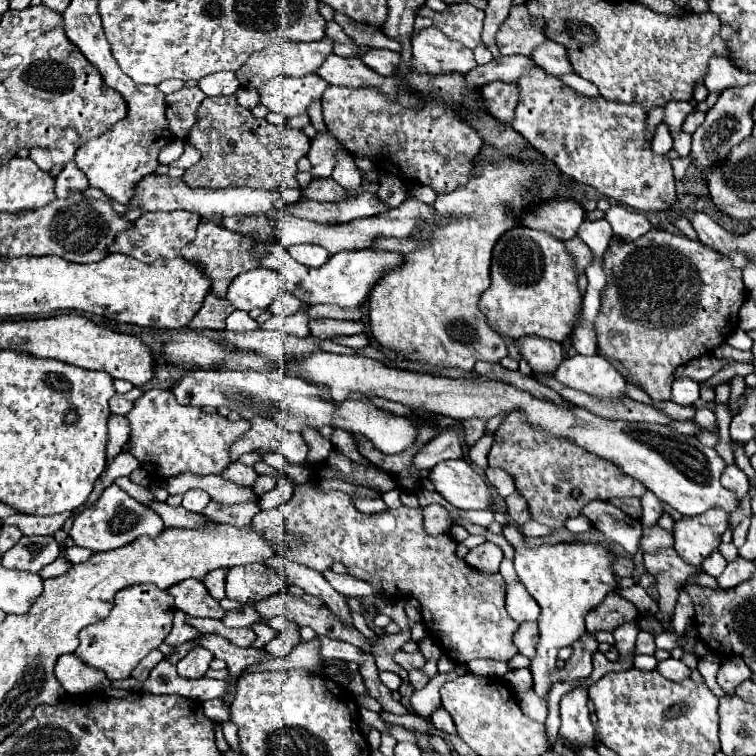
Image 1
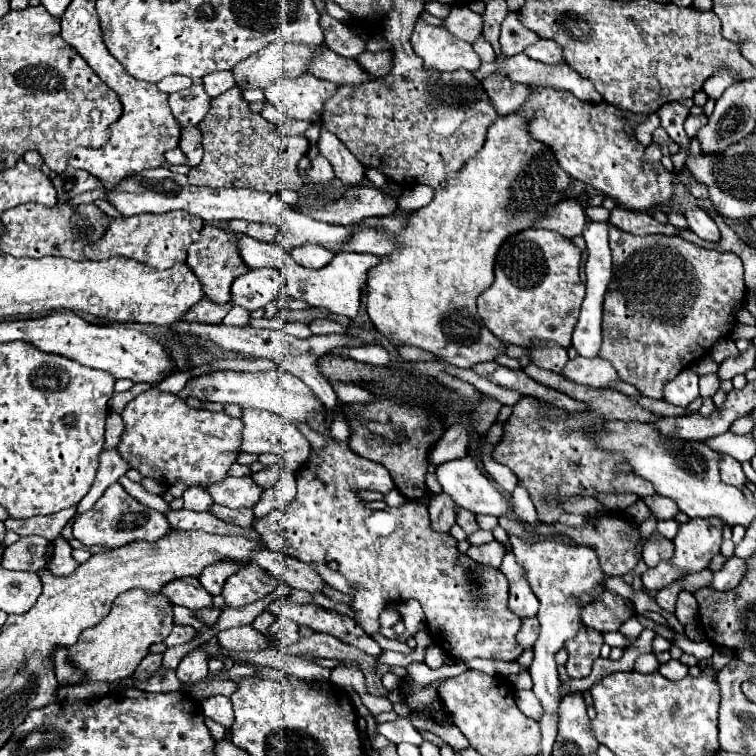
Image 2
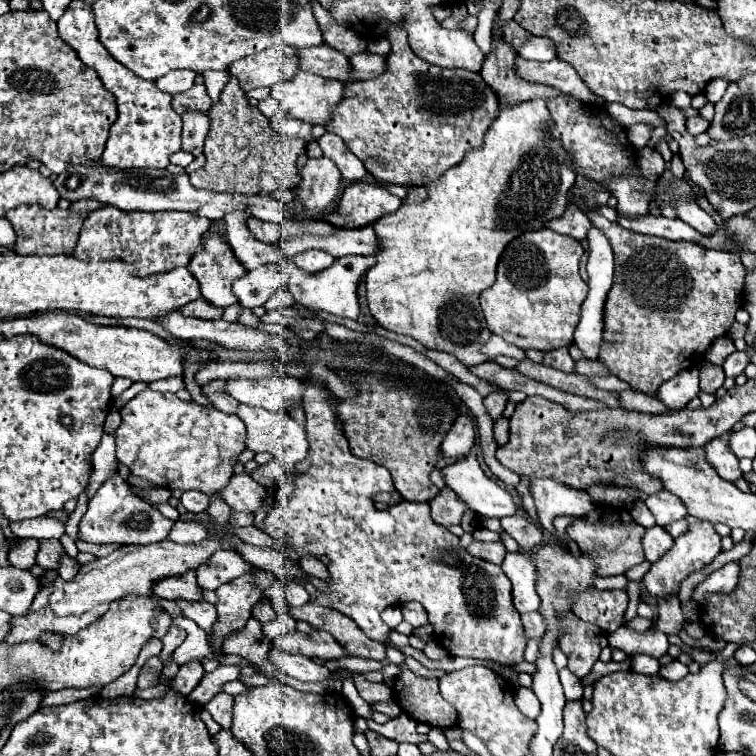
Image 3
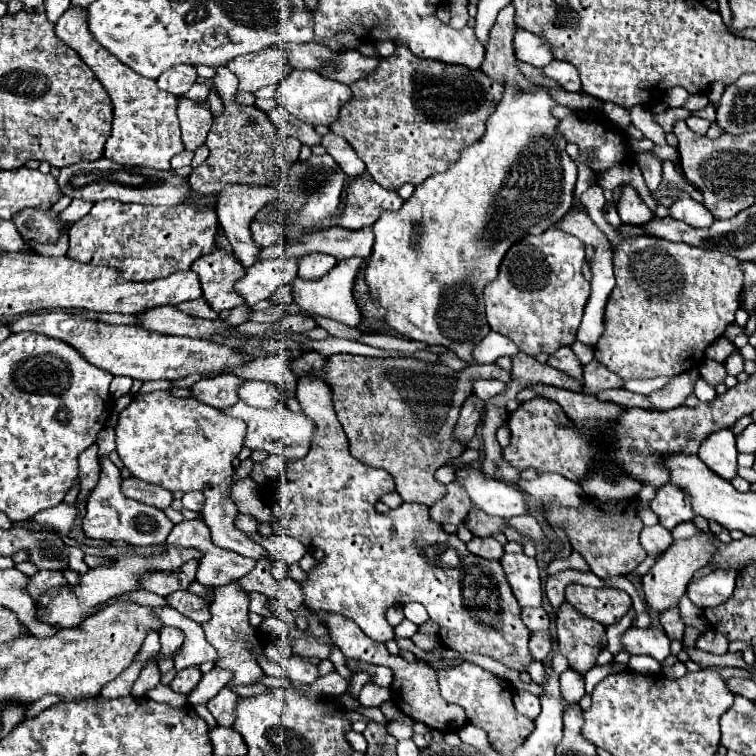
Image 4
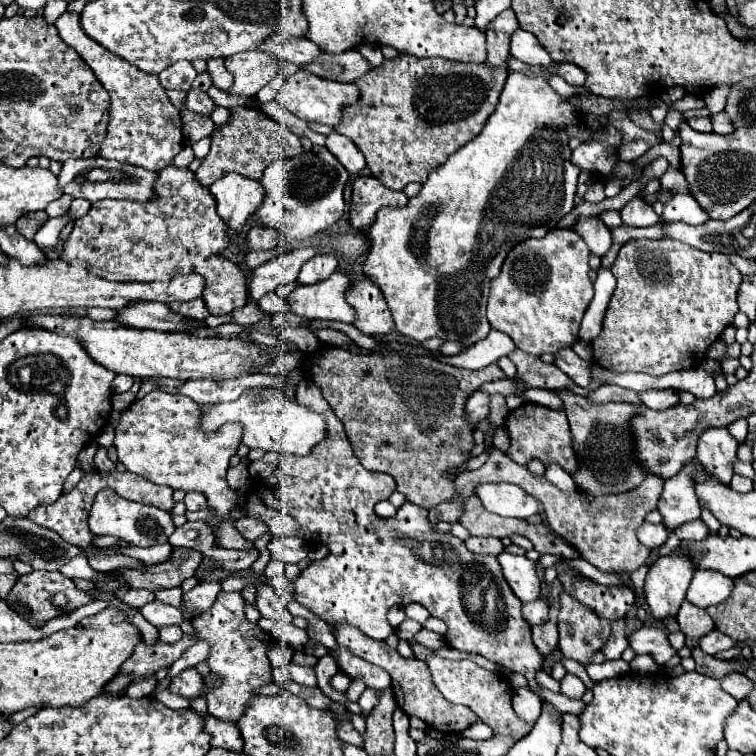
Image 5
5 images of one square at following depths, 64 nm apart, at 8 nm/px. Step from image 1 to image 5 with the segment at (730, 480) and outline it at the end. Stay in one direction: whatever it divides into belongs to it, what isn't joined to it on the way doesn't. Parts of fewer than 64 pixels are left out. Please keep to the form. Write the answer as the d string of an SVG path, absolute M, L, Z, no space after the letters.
M706 428L698 440L698 456L704 470L718 478L722 484L730 484L734 474L732 462L736 456L738 442L726 428Z

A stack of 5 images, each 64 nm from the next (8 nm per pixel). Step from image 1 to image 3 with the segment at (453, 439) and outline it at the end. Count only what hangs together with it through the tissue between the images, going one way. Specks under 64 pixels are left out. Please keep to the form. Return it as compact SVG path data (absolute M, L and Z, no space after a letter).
M464 412L456 418L456 422L452 424L450 432L444 438L444 444L442 444L444 458L464 456L470 452L472 444L474 444L474 422L472 422L470 414Z

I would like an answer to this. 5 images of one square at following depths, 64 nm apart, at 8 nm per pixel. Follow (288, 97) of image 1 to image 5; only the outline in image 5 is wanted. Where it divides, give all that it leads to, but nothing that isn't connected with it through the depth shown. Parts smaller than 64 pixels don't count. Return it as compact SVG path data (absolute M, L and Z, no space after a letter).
M298 70L294 76L290 76L276 96L276 102L280 102L284 108L288 108L298 118L302 118L306 122L328 124L328 126L340 124L342 108L356 104L356 100L360 100L360 90L356 90L356 84L338 84L332 80L312 76L304 70Z

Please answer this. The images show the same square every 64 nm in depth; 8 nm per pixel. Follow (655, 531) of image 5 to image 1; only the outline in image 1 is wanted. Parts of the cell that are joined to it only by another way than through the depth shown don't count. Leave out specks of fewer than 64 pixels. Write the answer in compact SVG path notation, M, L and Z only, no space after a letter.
M660 548L656 552L644 554L644 566L648 574L656 576L658 584L658 620L670 620L674 614L674 604L678 600L680 586L686 582L688 576L700 572L698 568L692 568L690 564L684 564L674 548Z

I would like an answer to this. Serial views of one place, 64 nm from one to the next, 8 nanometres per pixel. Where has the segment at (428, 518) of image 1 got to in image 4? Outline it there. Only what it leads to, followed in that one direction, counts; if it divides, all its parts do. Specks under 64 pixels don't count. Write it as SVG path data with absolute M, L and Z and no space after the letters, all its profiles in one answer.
M450 482L446 486L446 496L442 500L438 500L432 508L430 508L430 518L438 524L456 524L460 526L464 522L464 516L468 514L470 510L470 500L468 500L468 494L464 492L464 488L460 488L460 484L456 482Z

